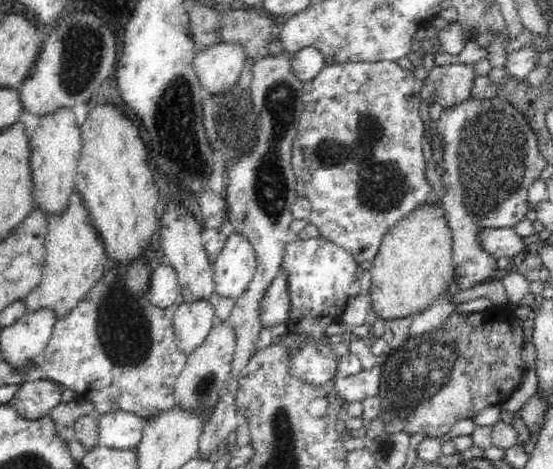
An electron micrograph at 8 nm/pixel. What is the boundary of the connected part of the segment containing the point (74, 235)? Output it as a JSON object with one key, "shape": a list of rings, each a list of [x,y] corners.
{"shape":[[[74,190],[70,196],[66,210],[62,214],[50,214],[47,220],[47,236],[45,239],[45,267],[43,277],[28,296],[23,298],[25,310],[34,312],[38,308],[49,308],[55,316],[66,316],[72,308],[78,306],[82,298],[93,289],[99,278],[108,269],[109,258],[105,251],[104,241],[94,228],[94,223],[82,197]]]}

